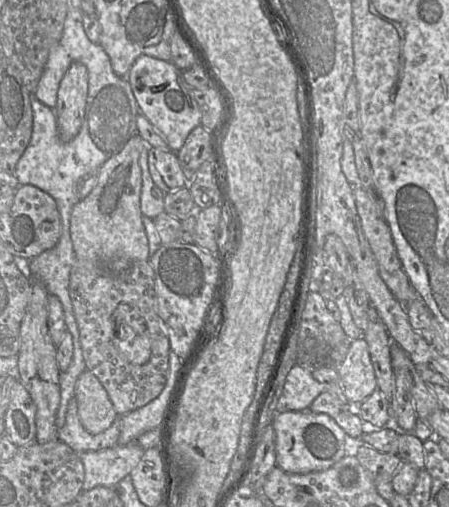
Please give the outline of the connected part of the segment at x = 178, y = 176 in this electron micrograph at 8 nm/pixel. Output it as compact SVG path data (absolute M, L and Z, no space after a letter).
M149 146L148 167L154 183L165 193L187 187L178 156L169 147Z

